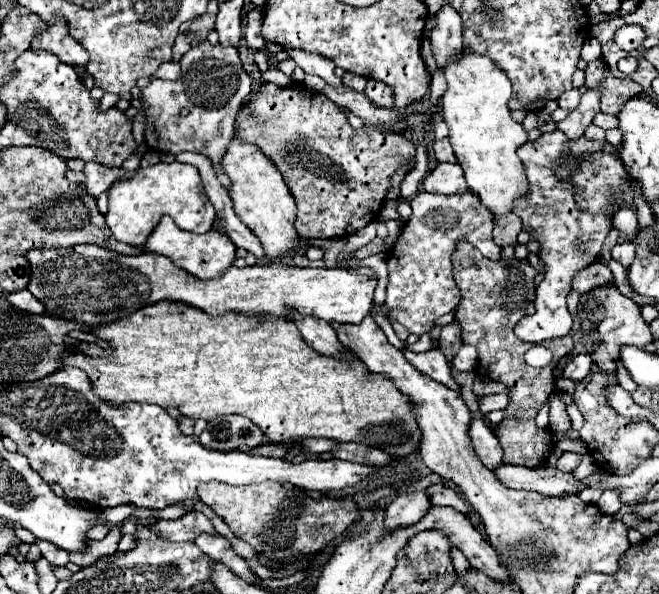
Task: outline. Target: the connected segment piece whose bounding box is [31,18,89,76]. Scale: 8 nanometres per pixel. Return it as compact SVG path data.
M61 18L55 24L51 24L45 34L35 36L31 42L31 48L33 50L49 50L61 62L71 64L79 76L85 74L83 66L87 64L89 54L85 52L85 48L81 44L77 44L77 40L73 40L69 36L69 28Z

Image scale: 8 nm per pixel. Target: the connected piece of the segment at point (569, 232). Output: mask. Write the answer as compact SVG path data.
M561 130L545 132L539 140L525 142L517 150L517 154L523 162L525 174L529 178L529 194L515 202L513 212L521 218L523 230L535 232L535 240L541 244L539 258L545 264L545 276L537 288L535 314L519 320L519 324L515 326L515 334L521 340L533 342L533 344L541 344L543 340L565 336L571 330L573 320L571 320L571 314L569 314L567 304L565 304L565 298L571 292L571 280L579 270L583 270L585 266L589 266L597 260L601 246L605 242L605 236L611 230L611 220L603 220L603 216L587 214L585 210L577 208L577 204L573 200L571 180L567 180L567 182L557 180L557 176L553 172L553 164L563 158L561 152L563 152L565 144L569 144L573 150L575 166L571 170L575 170L579 166L579 162L583 158L587 158L587 154L591 154L591 152L605 150L605 152L617 154L617 148L611 146L609 142L587 140L585 136L575 140L575 142L569 142Z

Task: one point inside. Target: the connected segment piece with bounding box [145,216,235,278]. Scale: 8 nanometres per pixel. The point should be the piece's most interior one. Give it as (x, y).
(206, 255)

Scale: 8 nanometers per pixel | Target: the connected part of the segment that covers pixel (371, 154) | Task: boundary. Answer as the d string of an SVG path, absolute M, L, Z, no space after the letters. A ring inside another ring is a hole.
M263 82L237 112L235 136L245 144L261 148L271 164L281 172L297 202L299 212L295 228L301 238L341 238L367 226L383 206L391 174L415 156L415 144L411 140L401 138L401 134L385 134L375 126L353 128L347 122L345 108L329 102L325 94L305 88L305 84L281 88L271 82Z

